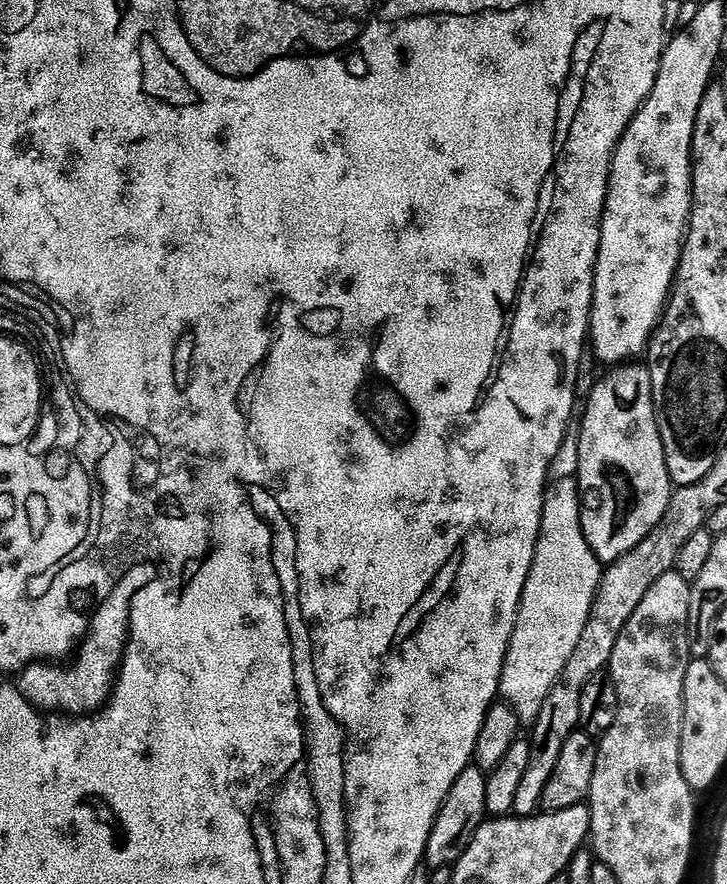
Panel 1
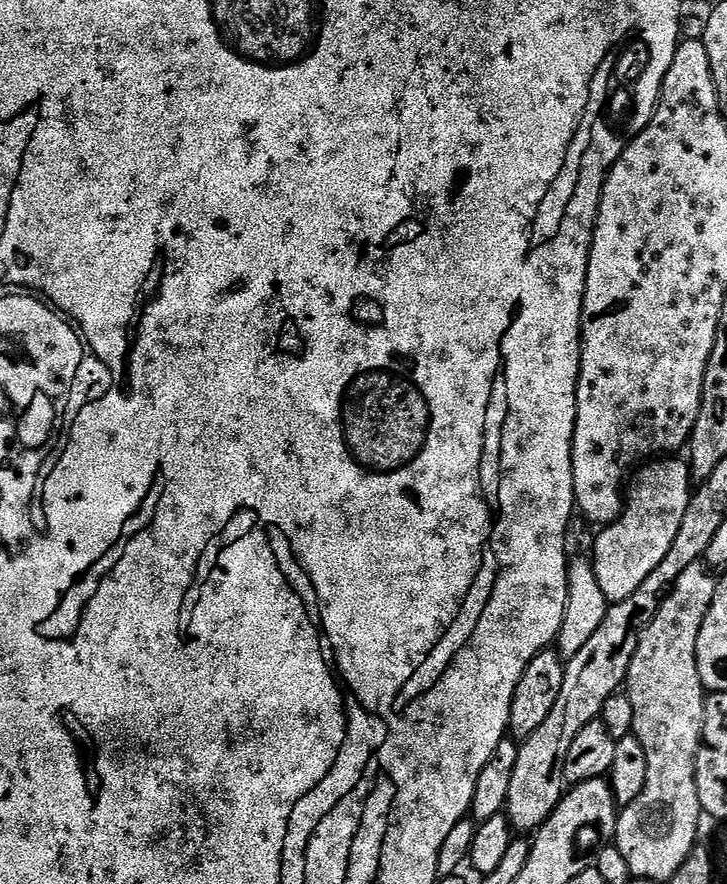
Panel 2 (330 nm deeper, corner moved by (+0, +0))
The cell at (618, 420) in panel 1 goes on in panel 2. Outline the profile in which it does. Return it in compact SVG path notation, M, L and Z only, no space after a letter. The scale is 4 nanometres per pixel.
M660 458L645 463L635 473L636 485L627 489L623 512L612 524L597 531L600 533L597 534L596 545L590 553L592 569L598 578L598 586L602 586L602 594L612 604L630 598L630 594L634 594L634 590L638 590L638 586L642 586L642 582L646 582L650 574L654 574L654 566L658 566L658 562L666 558L670 546L674 546L674 538L678 538L678 526L682 526L682 518L686 518L686 506L694 491L694 481L689 465L676 459L680 458Z

